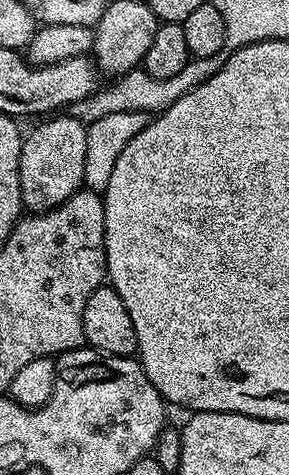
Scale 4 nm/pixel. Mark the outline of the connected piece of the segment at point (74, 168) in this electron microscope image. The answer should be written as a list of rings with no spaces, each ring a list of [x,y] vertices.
[[[52,115],[40,123],[32,134],[24,137],[24,145],[20,148],[20,199],[23,208],[32,213],[45,213],[66,203],[66,199],[70,199],[70,195],[77,193],[84,185],[86,171],[87,124],[67,115]]]

